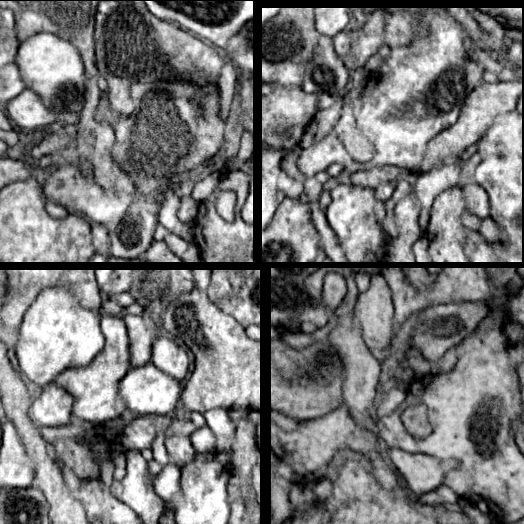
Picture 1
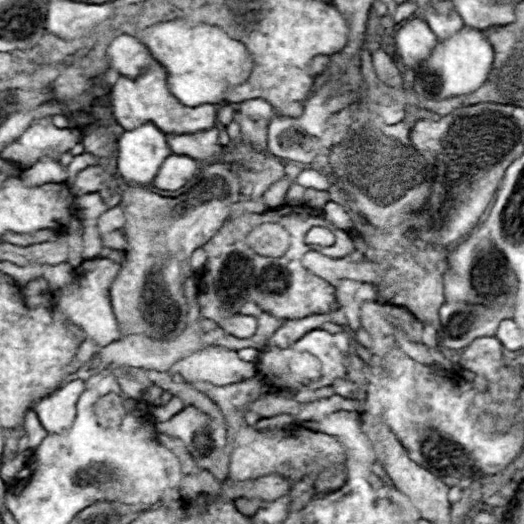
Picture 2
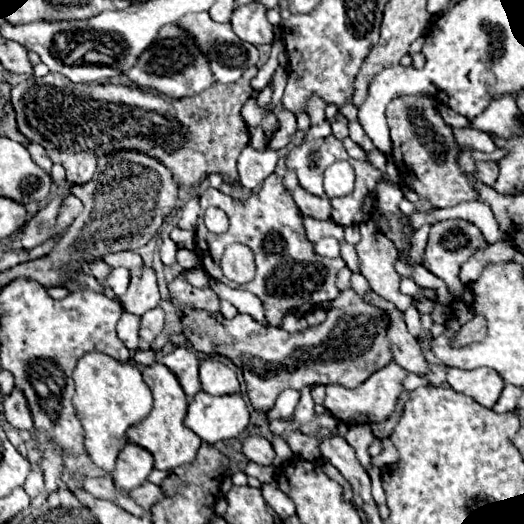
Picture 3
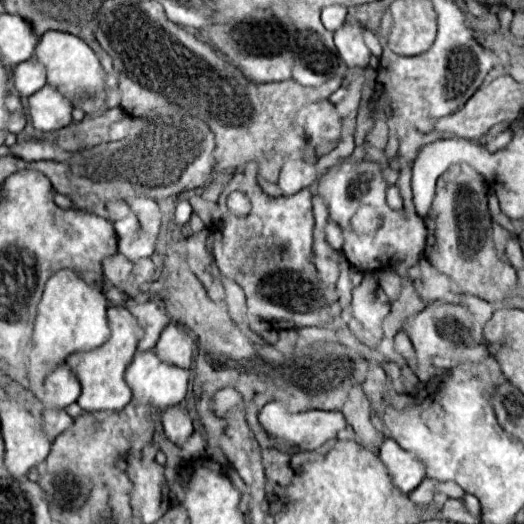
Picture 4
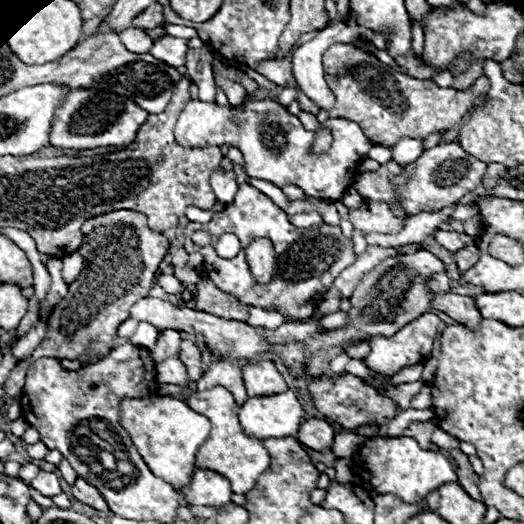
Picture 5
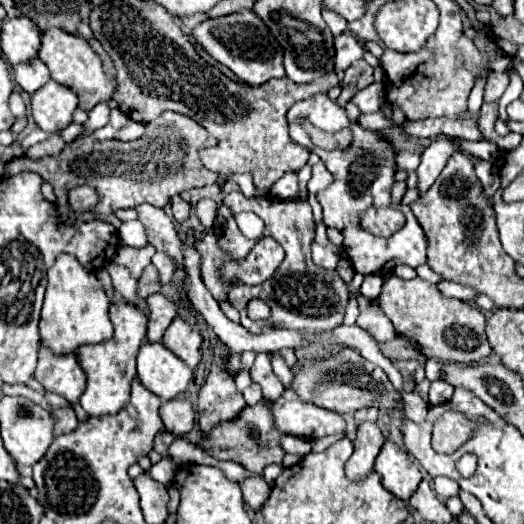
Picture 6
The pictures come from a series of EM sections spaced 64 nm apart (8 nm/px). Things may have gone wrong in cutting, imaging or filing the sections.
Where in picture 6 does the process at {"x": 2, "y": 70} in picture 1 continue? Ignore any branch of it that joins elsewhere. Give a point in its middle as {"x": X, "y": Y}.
{"x": 31, "y": 76}

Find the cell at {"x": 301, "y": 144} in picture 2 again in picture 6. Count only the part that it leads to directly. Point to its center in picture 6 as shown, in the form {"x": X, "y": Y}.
{"x": 137, "y": 261}

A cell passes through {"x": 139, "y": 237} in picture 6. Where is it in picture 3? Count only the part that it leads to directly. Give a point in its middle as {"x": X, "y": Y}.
{"x": 120, "y": 278}

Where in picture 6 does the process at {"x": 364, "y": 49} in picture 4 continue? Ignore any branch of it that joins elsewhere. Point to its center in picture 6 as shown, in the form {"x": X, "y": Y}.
{"x": 348, "y": 48}

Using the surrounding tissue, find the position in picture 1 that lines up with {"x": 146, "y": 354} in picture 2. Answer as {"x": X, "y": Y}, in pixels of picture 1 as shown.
{"x": 362, "y": 384}

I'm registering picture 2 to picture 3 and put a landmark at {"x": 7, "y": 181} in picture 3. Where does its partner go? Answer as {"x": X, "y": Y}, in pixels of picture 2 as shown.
{"x": 444, "y": 66}

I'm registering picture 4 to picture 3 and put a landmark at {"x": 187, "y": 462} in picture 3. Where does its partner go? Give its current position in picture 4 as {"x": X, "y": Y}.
{"x": 109, "y": 411}

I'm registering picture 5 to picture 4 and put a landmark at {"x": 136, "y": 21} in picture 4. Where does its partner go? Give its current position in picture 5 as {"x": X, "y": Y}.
{"x": 1, "y": 184}

